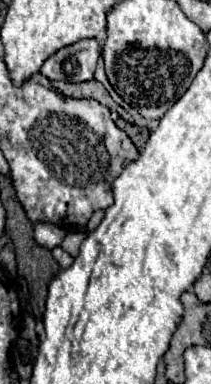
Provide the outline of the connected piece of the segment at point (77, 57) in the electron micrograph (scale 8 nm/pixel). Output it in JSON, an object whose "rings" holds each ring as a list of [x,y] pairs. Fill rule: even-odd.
{"rings":[[[84,39],[58,49],[52,57],[44,61],[40,73],[48,79],[60,79],[70,83],[90,81],[94,77],[98,57],[100,43],[96,39]]]}

